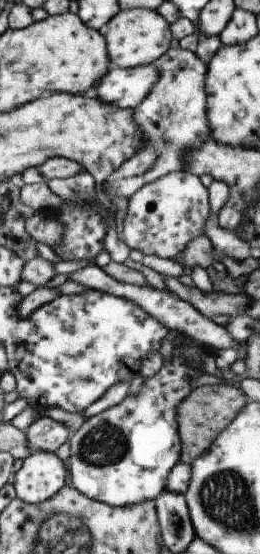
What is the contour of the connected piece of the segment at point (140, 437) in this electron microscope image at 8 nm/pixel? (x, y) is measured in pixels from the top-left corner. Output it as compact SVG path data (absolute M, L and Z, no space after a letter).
M180 334L171 346L170 361L163 363L156 375L144 378L138 395L126 395L118 405L83 421L68 439L68 477L76 491L111 507L153 501L164 492L166 477L178 464L180 453L176 405L190 393L190 381L203 374L200 346Z

